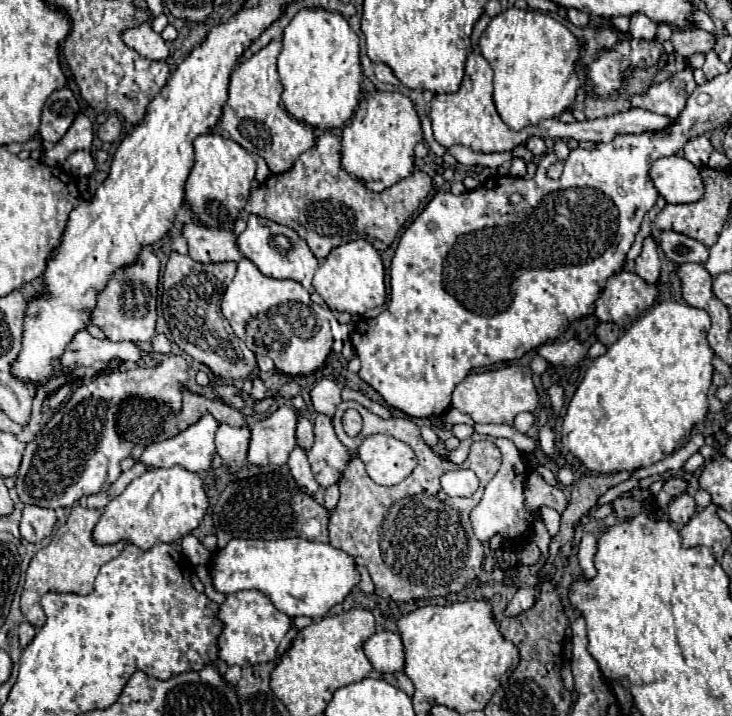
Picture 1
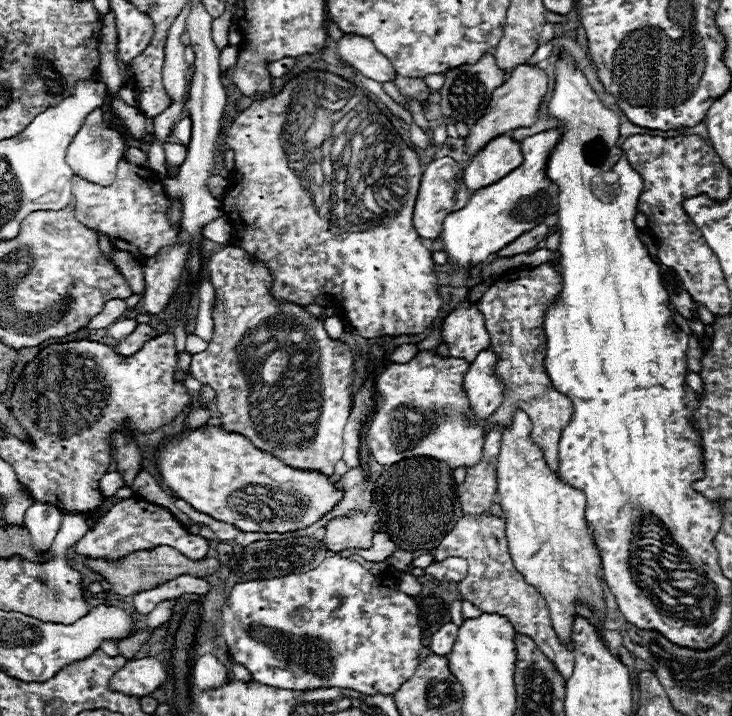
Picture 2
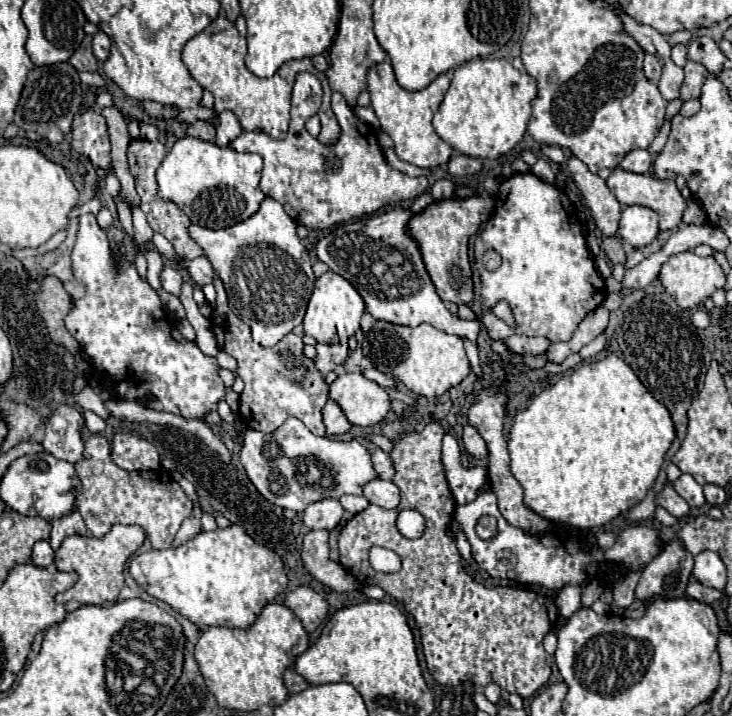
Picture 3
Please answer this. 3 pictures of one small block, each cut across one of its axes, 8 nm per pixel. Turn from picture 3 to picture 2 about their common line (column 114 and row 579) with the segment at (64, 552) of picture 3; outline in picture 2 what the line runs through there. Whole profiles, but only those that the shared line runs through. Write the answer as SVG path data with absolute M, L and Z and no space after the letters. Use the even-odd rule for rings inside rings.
M520 408L514 410L512 424L502 428L502 442L500 442L500 454L496 464L496 500L502 506L502 516L506 518L508 526L508 546L510 556L514 560L514 566L524 576L524 580L534 586L546 600L552 626L558 634L558 638L564 644L570 644L570 632L572 632L572 618L576 614L576 608L580 606L594 606L592 612L604 610L602 600L602 586L600 586L600 556L594 546L592 534L586 524L586 496L582 490L572 488L564 480L560 480L546 464L542 452L530 438L532 422Z

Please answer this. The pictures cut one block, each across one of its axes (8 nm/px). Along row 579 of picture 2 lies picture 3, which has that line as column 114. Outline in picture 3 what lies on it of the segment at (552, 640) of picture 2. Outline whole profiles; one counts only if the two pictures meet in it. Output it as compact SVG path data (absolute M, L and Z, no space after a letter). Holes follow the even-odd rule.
M92 434L84 442L82 460L74 464L80 488L76 490L74 508L82 514L88 532L94 538L102 538L114 524L138 524L146 530L152 548L164 550L172 546L172 540L184 518L192 512L192 502L176 480L164 472L126 472L110 460L108 440L100 434Z

